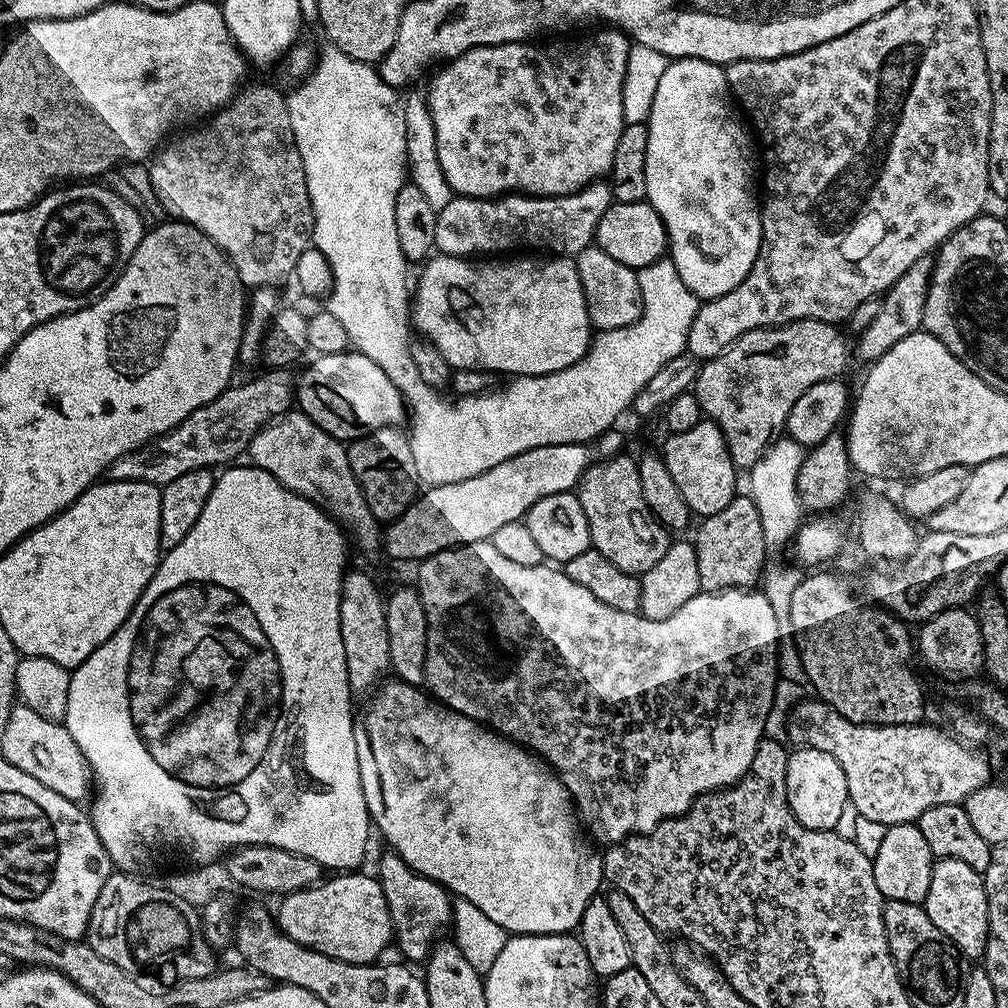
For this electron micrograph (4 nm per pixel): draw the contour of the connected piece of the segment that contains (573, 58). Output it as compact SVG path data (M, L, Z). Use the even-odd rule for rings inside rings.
M604 30L601 36L596 36L593 40L580 40L577 44L572 44L569 48L535 48L537 45L532 42L510 42L509 44L491 44L490 46L478 46L472 48L469 52L461 54L457 60L449 60L443 65L444 72L440 72L432 80L432 85L426 91L426 99L428 109L430 110L430 118L434 122L434 138L436 139L436 149L438 150L438 162L442 166L442 174L446 178L446 182L452 188L453 193L458 196L473 196L474 198L482 198L483 200L491 200L494 196L507 196L509 194L523 194L526 196L569 196L578 190L582 190L586 186L603 181L605 177L611 173L612 163L614 162L614 149L618 147L618 138L622 138L622 130L624 129L624 115L622 114L622 90L626 82L626 64L628 55L632 49L629 37L625 36L619 30Z

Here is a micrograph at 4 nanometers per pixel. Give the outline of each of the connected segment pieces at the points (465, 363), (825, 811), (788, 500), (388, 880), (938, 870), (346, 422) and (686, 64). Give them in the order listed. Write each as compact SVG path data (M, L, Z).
M439 254L433 255L431 259L427 261L423 265L424 268L420 272L420 281L417 282L415 281L414 284L414 295L411 297L410 300L410 324L413 329L416 328L421 337L425 340L429 340L430 342L434 342L434 346L438 346L438 350L442 350L442 358L446 358L446 362L448 364L451 364L453 369L459 370L462 368L478 368L480 369L481 372L487 372L489 373L492 368L497 368L498 371L500 372L509 372L510 375L509 377L512 378L527 378L529 376L552 376L557 372L558 370L566 370L567 368L573 368L574 362L578 362L580 360L584 359L584 355L587 354L588 351L590 351L592 347L592 341L594 339L594 329L592 327L592 323L590 322L590 314L588 313L588 307L586 306L586 294L582 290L582 282L578 278L578 270L576 269L576 261L575 259L566 257L566 256L552 256L551 258L533 258L531 255L524 254L521 255L519 258L508 258L505 259L508 260L505 262L505 264L488 264L492 262L476 262L473 263L471 259L465 258L463 256L442 256Z
M796 748L789 755L786 766L786 794L794 818L802 826L819 832L831 832L838 826L838 817L842 815L842 806L850 803L846 774L830 754L813 748Z
M781 438L775 444L766 450L766 454L759 460L752 469L747 473L748 488L754 506L758 506L758 516L762 518L762 534L766 538L766 546L769 553L775 554L789 547L796 538L796 532L802 523L802 509L800 499L798 498L798 470L802 470L806 450L798 442L787 438Z
M388 850L385 853L380 860L378 879L382 886L382 894L386 898L386 906L390 910L395 947L400 947L401 954L405 956L401 957L405 961L427 961L428 953L449 931L453 897L448 889L438 882L410 870L410 866L406 866L406 862L402 862L402 858L396 852Z
M936 860L932 865L930 890L923 905L926 914L930 914L930 922L956 943L965 958L979 961L983 957L988 945L988 899L981 873L970 870L966 862Z
M355 350L317 355L315 359L298 376L294 400L299 411L306 413L318 426L322 426L326 434L341 442L351 442L374 430L394 428L405 423L403 420L406 420L406 409L402 394L398 386L394 386L394 382L386 378L382 366L370 362L370 358Z
M676 58L658 81L658 94L654 94L654 106L646 121L646 203L658 210L666 226L673 269L682 282L686 282L689 293L700 302L730 294L730 290L748 277L760 253L758 152L754 147L753 133L746 127L742 116L740 121L739 115L721 65Z

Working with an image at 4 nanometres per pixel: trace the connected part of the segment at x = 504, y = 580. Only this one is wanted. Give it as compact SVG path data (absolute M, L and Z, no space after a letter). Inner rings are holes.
M491 539L443 549L419 561L418 568L418 591L426 610L428 627L424 675L427 691L458 714L479 720L492 731L507 736L509 740L524 745L547 760L561 782L567 786L587 835L597 845L617 844L627 840L629 836L653 832L663 820L686 815L698 797L716 792L719 788L728 788L752 771L756 751L760 741L766 736L764 727L772 712L772 699L776 696L778 649L782 639L778 618L774 618L774 606L770 606L763 591L731 588L725 592L701 592L690 598L690 602L686 602L682 610L670 614L670 618L651 620L639 612L614 610L614 606L598 602L598 598L590 594L590 590L566 578L559 567L549 566L547 563L518 566L518 562L509 560L499 550L494 550Z

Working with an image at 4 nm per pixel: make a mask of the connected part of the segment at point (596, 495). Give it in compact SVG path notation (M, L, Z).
M626 455L592 462L580 479L578 495L590 526L591 547L597 548L602 558L610 558L618 570L643 574L666 554L670 533L646 506L646 498L642 498L642 482L638 478L638 463Z

